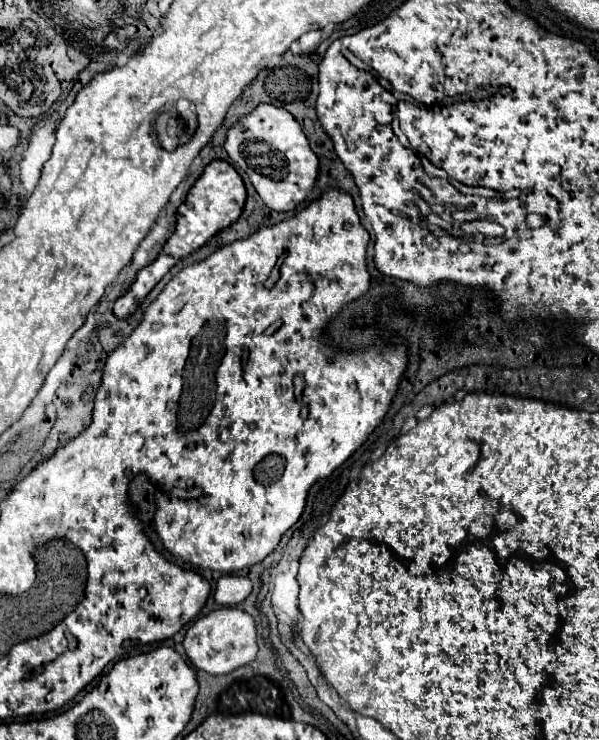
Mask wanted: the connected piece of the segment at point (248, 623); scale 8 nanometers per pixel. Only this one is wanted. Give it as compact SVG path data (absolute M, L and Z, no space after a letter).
M221 607L200 617L184 637L184 649L194 667L210 675L226 675L254 661L258 653L256 625L252 615L236 607Z

